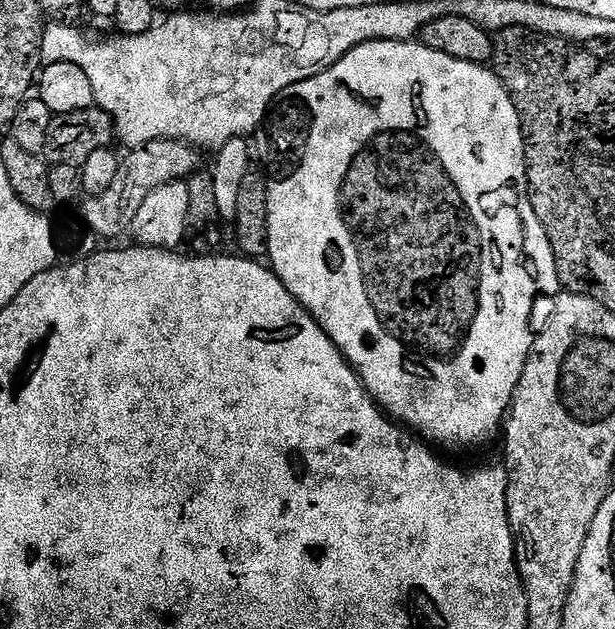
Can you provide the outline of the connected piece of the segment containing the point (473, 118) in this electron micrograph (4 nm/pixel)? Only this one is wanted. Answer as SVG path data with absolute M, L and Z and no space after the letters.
M420 41L411 42L368 42L357 46L347 56L343 56L331 68L311 76L297 84L297 90L305 98L309 98L309 106L313 106L313 114L317 114L317 126L313 126L313 142L309 142L309 158L305 158L305 166L301 166L301 174L284 184L269 182L269 195L267 196L267 212L269 213L269 253L268 261L271 268L283 280L287 292L299 300L299 304L313 317L331 336L331 340L339 348L339 352L354 372L360 376L365 390L377 401L377 405L398 423L404 424L410 431L416 432L422 439L430 443L442 442L445 446L481 446L493 438L493 433L498 433L499 427L505 421L505 415L509 412L509 406L513 403L515 388L519 384L519 376L523 376L523 368L527 364L527 356L533 347L535 326L533 330L533 305L537 302L537 293L542 290L548 296L556 296L562 293L563 287L557 275L557 265L553 255L553 245L549 243L547 232L543 224L539 224L539 216L529 208L529 195L523 192L517 185L523 182L523 139L521 136L521 117L513 109L513 102L509 91L504 84L497 79L492 69L484 65L476 66L463 60L455 60L443 52L435 52L431 48L421 45Z

